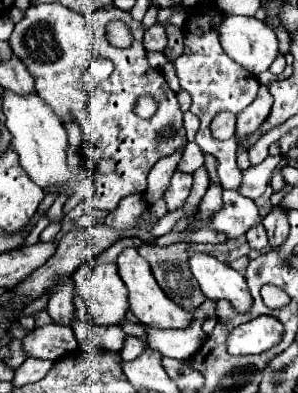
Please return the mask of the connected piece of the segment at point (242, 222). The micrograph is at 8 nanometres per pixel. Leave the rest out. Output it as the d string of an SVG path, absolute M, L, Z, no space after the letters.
M223 190L222 198L223 209L217 211L211 217L211 223L205 227L223 231L227 237L239 237L245 235L247 229L263 221L257 205L251 199L241 197L237 191Z

